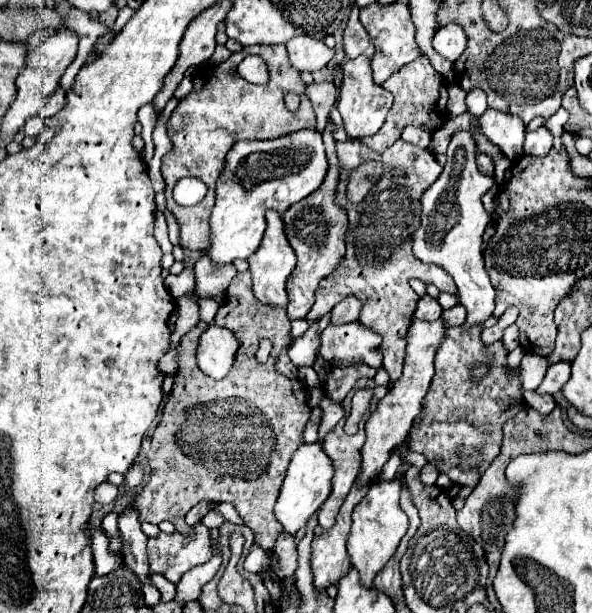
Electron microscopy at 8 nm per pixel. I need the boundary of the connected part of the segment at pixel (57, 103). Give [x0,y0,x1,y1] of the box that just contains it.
[38,87,66,117]

